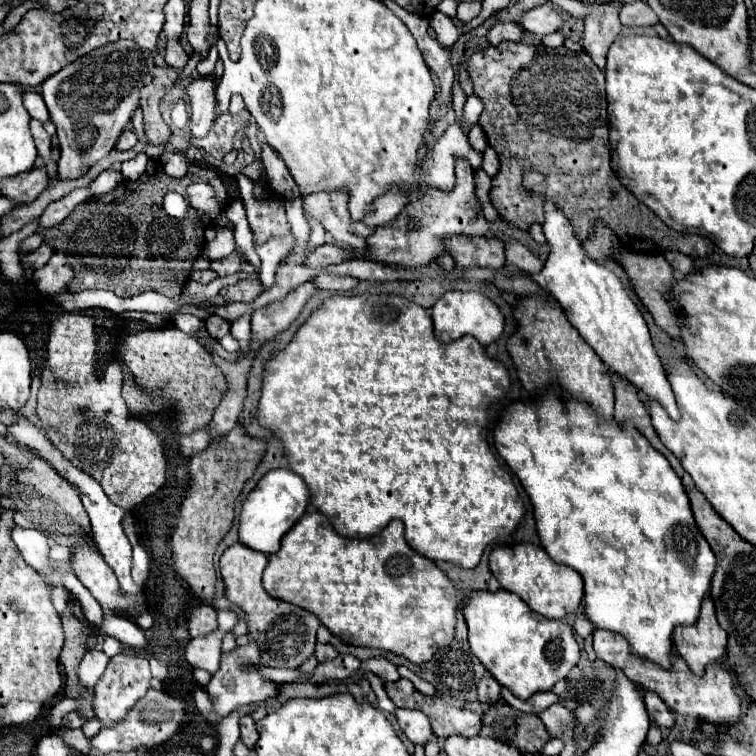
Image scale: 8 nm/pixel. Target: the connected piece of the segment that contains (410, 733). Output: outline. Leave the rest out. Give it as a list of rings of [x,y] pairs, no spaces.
[[[397,710],[395,718],[401,726],[401,730],[405,732],[405,736],[419,746],[425,746],[431,738],[433,738],[433,728],[431,722],[427,720],[427,716],[419,710]]]

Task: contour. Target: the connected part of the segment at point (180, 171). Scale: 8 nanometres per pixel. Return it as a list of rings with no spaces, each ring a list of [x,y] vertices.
[[[165,152],[161,156],[163,162],[163,170],[169,178],[183,178],[187,176],[187,156],[185,154],[177,154],[177,152]]]

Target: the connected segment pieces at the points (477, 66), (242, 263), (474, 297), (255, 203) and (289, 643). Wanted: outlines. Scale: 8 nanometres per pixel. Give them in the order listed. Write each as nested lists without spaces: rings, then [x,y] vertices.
[[[501,42],[497,48],[489,46],[481,52],[475,52],[467,62],[467,74],[473,80],[475,96],[483,100],[483,112],[479,116],[479,126],[483,128],[489,146],[499,156],[499,174],[493,178],[491,200],[501,216],[519,228],[527,230],[533,222],[543,222],[543,200],[539,196],[531,196],[523,188],[523,168],[539,168],[547,176],[547,184],[543,188],[535,188],[535,192],[543,192],[551,196],[551,200],[559,200],[559,206],[575,224],[575,232],[579,240],[587,240],[597,222],[603,222],[611,228],[625,250],[653,254],[665,250],[677,250],[687,254],[689,258],[707,258],[713,252],[713,242],[699,234],[687,234],[671,230],[653,210],[649,210],[643,202],[639,202],[631,192],[619,182],[611,168],[611,146],[609,146],[609,128],[607,128],[607,102],[605,102],[605,74],[595,68],[593,60],[587,52],[571,52],[565,46],[561,48],[545,48],[541,44],[527,46],[523,42]]]
[[[237,252],[229,254],[227,258],[221,258],[217,262],[211,262],[211,270],[215,270],[219,276],[229,276],[229,274],[235,274],[239,272],[241,268],[247,266],[247,260],[243,256],[239,256]]]
[[[447,292],[435,302],[431,316],[433,316],[433,326],[435,326],[435,336],[441,342],[453,342],[465,334],[471,334],[483,346],[487,346],[501,336],[503,326],[505,326],[505,318],[501,310],[495,306],[493,300],[489,300],[481,292]]]
[[[237,172],[235,178],[237,178],[239,188],[241,188],[241,198],[245,204],[247,220],[251,226],[251,232],[255,236],[255,242],[263,244],[271,236],[289,234],[289,224],[287,224],[283,204],[255,200],[253,197],[255,180],[247,178],[243,172]]]
[[[241,542],[229,546],[219,562],[221,576],[225,580],[225,596],[247,612],[249,636],[259,644],[263,652],[261,658],[263,666],[299,668],[303,660],[307,660],[315,652],[315,632],[321,626],[321,622],[309,610],[303,610],[295,604],[269,596],[261,584],[265,566],[267,566],[267,556],[263,552],[253,552],[253,548],[247,548]]]

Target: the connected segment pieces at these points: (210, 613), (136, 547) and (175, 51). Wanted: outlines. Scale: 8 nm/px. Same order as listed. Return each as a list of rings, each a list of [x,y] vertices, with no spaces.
[[[201,604],[199,608],[195,608],[191,612],[191,618],[189,618],[189,634],[193,638],[211,634],[217,628],[219,628],[219,624],[217,624],[217,614],[215,614],[215,608],[213,606]]]
[[[133,544],[133,568],[131,568],[131,574],[133,574],[133,580],[137,586],[143,586],[145,578],[149,576],[149,552],[143,544]]]
[[[169,40],[167,42],[167,48],[165,48],[165,54],[163,54],[163,58],[165,58],[165,64],[169,66],[169,68],[175,68],[175,70],[183,70],[185,68],[185,64],[187,64],[187,54],[185,54],[185,50],[181,48],[181,44],[179,44],[179,40]]]

